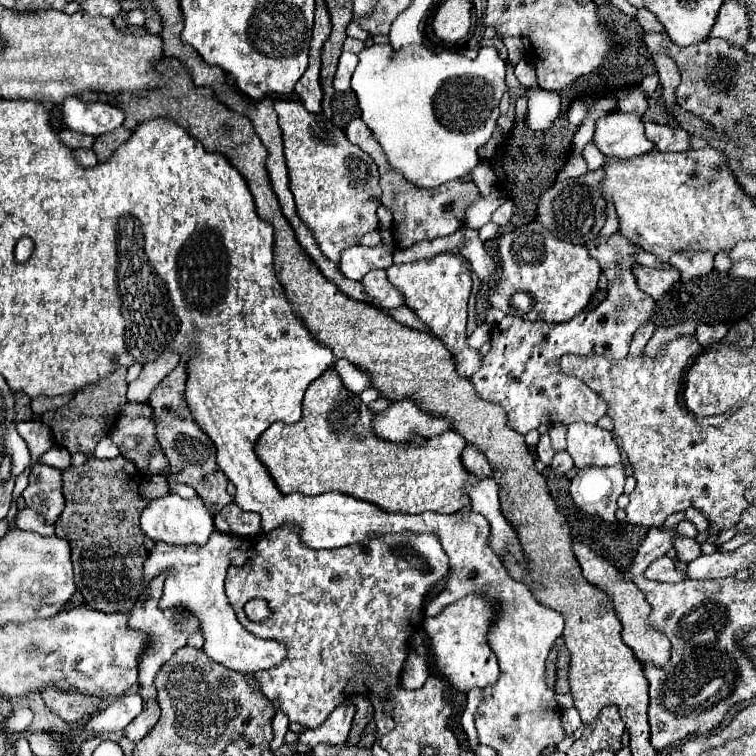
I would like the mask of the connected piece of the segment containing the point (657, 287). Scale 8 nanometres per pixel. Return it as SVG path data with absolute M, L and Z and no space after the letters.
M635 265L633 273L637 277L637 285L641 291L651 295L653 299L661 299L669 287L679 281L679 271L675 267L671 269L649 269L643 265Z

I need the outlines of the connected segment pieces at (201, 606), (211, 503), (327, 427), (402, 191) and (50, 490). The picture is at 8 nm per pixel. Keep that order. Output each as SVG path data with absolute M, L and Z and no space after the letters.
M215 531L213 537L209 539L207 545L187 545L187 547L169 547L165 543L155 543L155 547L149 551L149 557L145 559L143 567L143 579L139 587L139 597L137 601L143 603L149 599L147 587L153 581L153 577L161 575L167 571L165 587L163 587L163 597L161 597L161 609L169 607L183 607L189 609L197 621L199 621L199 631L203 633L205 645L203 651L209 659L215 663L221 663L229 669L235 669L239 673L255 673L261 669L271 669L279 665L285 659L285 647L279 645L277 641L269 639L259 639L243 625L237 621L223 589L223 581L227 575L229 567L229 551L235 547L245 545L245 539L231 537L225 533Z
M181 357L179 365L153 389L147 405L153 409L153 421L157 427L157 443L163 449L165 457L169 459L171 465L171 479L179 483L191 485L197 495L203 499L205 507L215 515L219 513L225 505L229 505L233 499L227 493L227 477L223 471L217 471L217 461L215 461L215 445L209 439L209 435L197 425L195 417L191 415L191 409L185 401L185 383L187 383L187 361L189 357Z
M329 367L319 379L315 379L309 385L303 399L301 421L295 425L273 423L255 443L255 455L267 467L269 475L273 477L277 489L281 489L283 495L289 493L323 495L329 491L337 491L379 505L381 509L401 513L425 513L425 511L457 513L459 509L469 505L469 499L461 493L461 485L493 473L489 461L477 449L477 445L467 445L457 431L445 431L443 435L437 435L433 439L427 439L423 445L413 447L411 443L391 443L377 437L371 427L373 417L375 413L357 395L349 395L345 391L345 385L337 369Z
M353 119L347 125L345 133L347 133L347 139L353 145L359 145L367 155L371 155L371 159L379 167L379 177L381 177L379 185L383 191L381 204L391 209L393 221L397 221L391 227L397 249L409 249L419 241L433 241L437 237L451 235L463 225L465 207L479 197L479 191L471 181L449 181L449 185L439 185L437 189L417 189L415 185L409 185L403 177L397 177L397 173L393 173L393 169L389 169L385 155L381 153L381 147L377 145L369 127L361 119Z
M35 463L31 467L29 485L23 491L23 499L25 499L27 507L41 513L47 523L55 523L57 517L61 515L63 503L65 503L61 485L63 485L63 479L61 479L59 469Z

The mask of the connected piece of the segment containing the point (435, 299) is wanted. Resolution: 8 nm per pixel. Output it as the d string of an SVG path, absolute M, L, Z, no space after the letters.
M439 253L431 259L421 259L405 265L391 265L387 269L389 281L405 295L405 305L411 307L417 317L433 331L435 337L451 351L457 361L457 371L463 377L471 377L481 367L479 351L467 343L467 301L471 295L471 271L461 257L453 253Z

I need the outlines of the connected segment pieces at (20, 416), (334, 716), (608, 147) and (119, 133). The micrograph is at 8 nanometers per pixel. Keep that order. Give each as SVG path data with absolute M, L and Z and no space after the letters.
M15 393L15 411L17 411L15 421L25 421L29 417L27 413L33 413L29 405L31 405L31 399L25 393Z
M345 701L345 705L341 705L341 709L335 709L329 715L329 721L325 721L325 725L321 725L321 729L313 729L313 731L303 731L299 735L299 741L315 747L315 745L343 745L349 737L349 729L353 723L353 715L355 715L355 705L351 701Z
M613 111L597 121L593 141L607 157L637 157L653 151L655 145L643 133L643 121L635 113Z
M121 127L121 129L115 129L115 131L111 131L111 133L99 135L97 141L95 141L95 145L93 145L93 151L97 153L97 159L99 159L101 163L105 163L105 161L113 155L113 151L131 137L131 133L133 133L131 129Z

